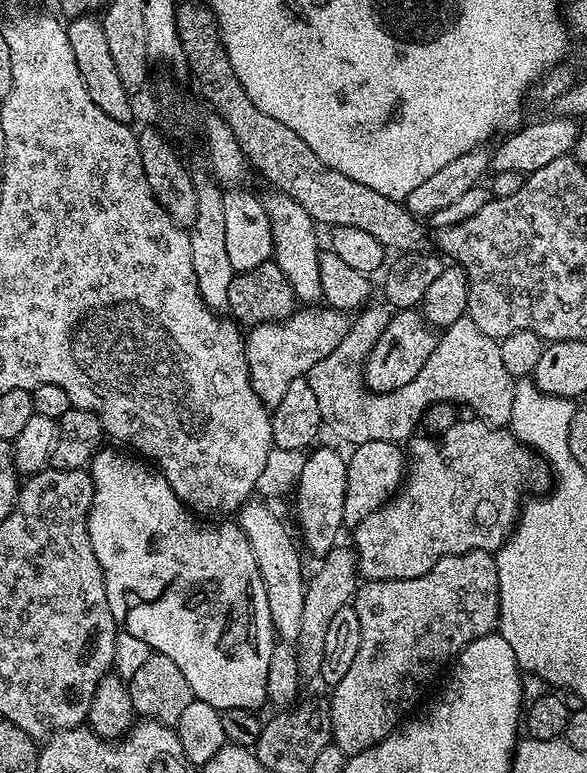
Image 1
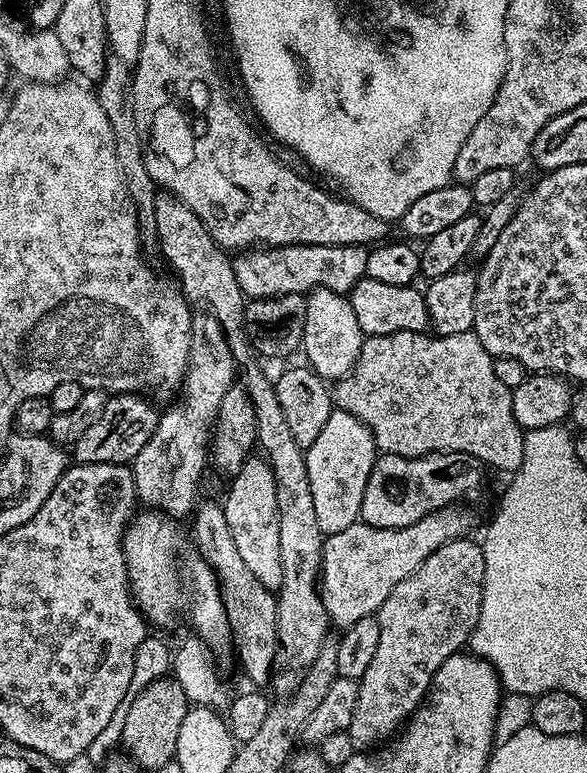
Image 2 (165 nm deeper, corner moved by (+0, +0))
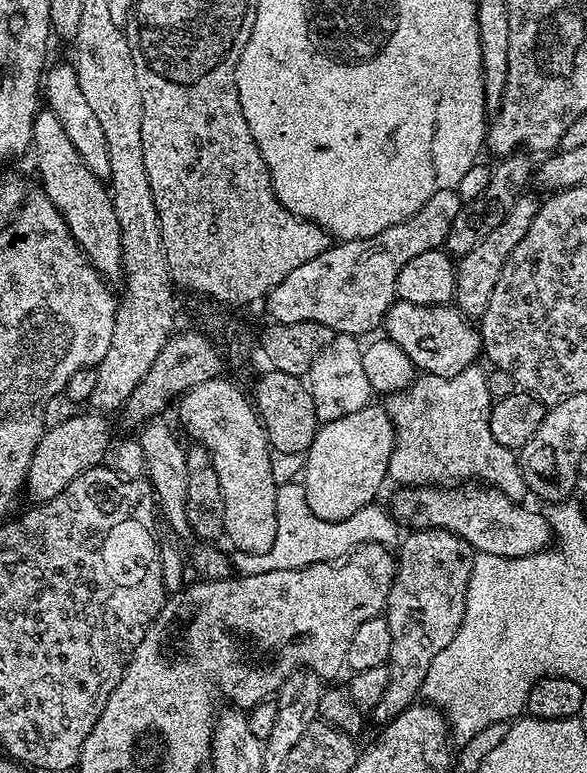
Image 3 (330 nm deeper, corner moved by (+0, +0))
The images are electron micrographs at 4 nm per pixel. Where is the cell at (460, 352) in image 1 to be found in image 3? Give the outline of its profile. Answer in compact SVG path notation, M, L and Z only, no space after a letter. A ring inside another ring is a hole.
M473 366L453 376L420 374L403 390L396 390L386 403L386 411L396 430L396 445L390 454L388 480L396 486L452 486L457 482L483 482L500 489L511 500L523 501L530 489L520 469L517 453L501 446L490 434L493 399L486 386L486 371Z

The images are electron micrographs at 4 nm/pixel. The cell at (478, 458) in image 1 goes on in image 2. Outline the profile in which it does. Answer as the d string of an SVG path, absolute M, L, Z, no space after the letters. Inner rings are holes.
M453 506L432 512L426 518L405 528L375 528L357 522L338 534L328 536L324 542L320 567L320 597L329 621L343 630L354 626L363 616L375 616L382 602L390 598L390 590L398 586L438 546L467 537L472 528L472 512L468 506Z

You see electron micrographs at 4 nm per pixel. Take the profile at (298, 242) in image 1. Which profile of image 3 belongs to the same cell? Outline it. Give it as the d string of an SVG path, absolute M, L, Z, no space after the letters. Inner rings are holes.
M333 335L332 341L314 358L306 380L312 389L316 419L320 424L338 422L346 414L358 414L358 410L373 403L374 389L366 370L362 366L364 349L361 341L354 336Z

